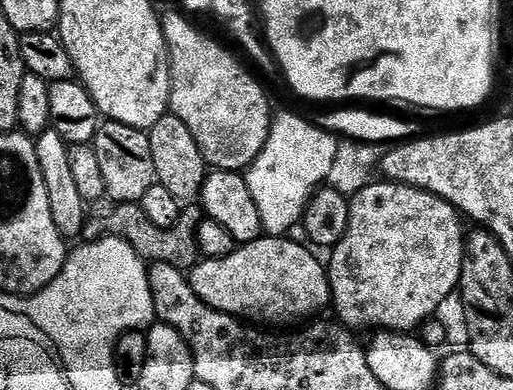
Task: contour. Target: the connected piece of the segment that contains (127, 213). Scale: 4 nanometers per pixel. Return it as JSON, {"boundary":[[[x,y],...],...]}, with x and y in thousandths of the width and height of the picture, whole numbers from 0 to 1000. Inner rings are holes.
{"boundary":[[[236,518],[214,531],[209,562],[201,579],[211,603],[220,610],[234,610],[251,623],[251,628],[279,659],[281,672],[292,677],[337,677],[337,687],[359,697],[370,697],[380,685],[380,674],[390,669],[386,621],[382,613],[382,590],[392,567],[392,538],[386,526],[365,523],[349,541],[345,574],[337,585],[306,585],[290,554],[271,531],[269,518]]]}

